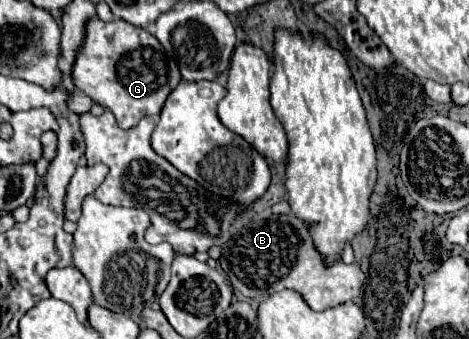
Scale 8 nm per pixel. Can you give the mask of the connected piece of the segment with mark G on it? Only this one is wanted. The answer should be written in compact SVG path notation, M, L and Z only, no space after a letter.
M96 16L86 22L84 40L72 64L72 82L94 104L108 108L120 128L134 128L140 118L160 114L168 94L180 80L182 76L174 58L166 56L162 44L146 30L124 20L102 22Z

